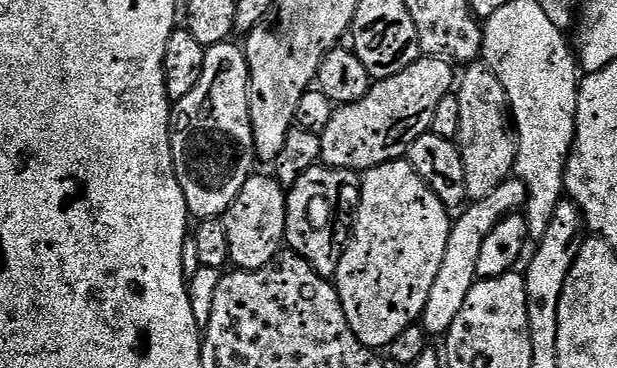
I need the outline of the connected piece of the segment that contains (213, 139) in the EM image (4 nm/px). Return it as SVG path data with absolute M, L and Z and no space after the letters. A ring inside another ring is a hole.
M220 42L218 45L209 46L204 51L202 76L199 77L198 84L194 86L193 91L183 98L180 103L180 109L184 118L180 124L182 129L171 133L172 159L175 162L174 171L176 178L179 180L179 187L182 188L183 195L186 198L187 208L191 217L196 220L217 219L226 213L227 209L232 205L237 194L239 194L244 183L247 182L250 175L253 173L252 168L256 163L255 144L253 140L253 126L250 120L249 104L248 104L248 80L247 80L247 58L244 57L244 50L241 45L234 45L234 42Z

